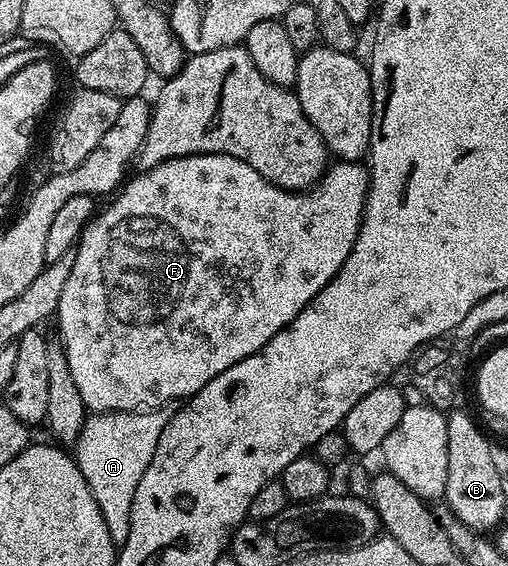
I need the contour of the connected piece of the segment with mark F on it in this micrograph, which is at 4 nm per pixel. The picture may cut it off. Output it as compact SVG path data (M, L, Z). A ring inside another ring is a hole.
M188 155L187 157L179 157L178 159L168 159L159 165L142 170L140 173L137 173L141 175L135 176L133 180L130 178L112 196L111 200L113 200L113 204L102 215L100 212L90 222L89 226L86 227L85 232L82 233L79 242L76 244L78 256L75 260L75 265L71 266L71 275L68 277L67 283L63 288L62 296L59 297L55 314L55 322L57 321L57 327L61 330L59 342L67 353L67 365L71 365L71 378L75 380L75 386L78 387L79 394L83 396L83 405L86 409L93 413L103 411L148 411L155 407L164 407L172 404L174 402L172 399L184 401L190 395L194 395L199 389L203 389L203 385L207 385L207 381L219 377L219 373L223 373L223 369L231 369L231 365L235 365L239 361L251 357L251 353L263 349L263 345L267 345L267 341L271 341L271 337L275 337L275 333L279 333L288 323L295 321L295 317L299 317L299 313L306 305L337 276L339 269L343 265L343 261L347 261L347 257L355 245L355 237L361 228L361 215L365 212L365 195L369 191L369 173L366 164L361 161L337 161L334 164L334 167L332 164L326 170L325 174L321 176L321 180L315 186L303 191L288 191L282 187L277 187L271 181L263 178L259 173L255 173L255 169L251 169L251 165L247 165L235 157L227 157L226 155Z

